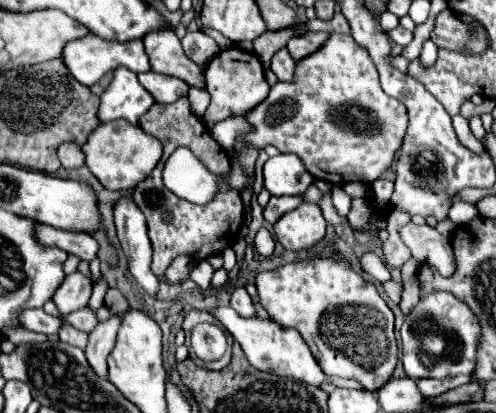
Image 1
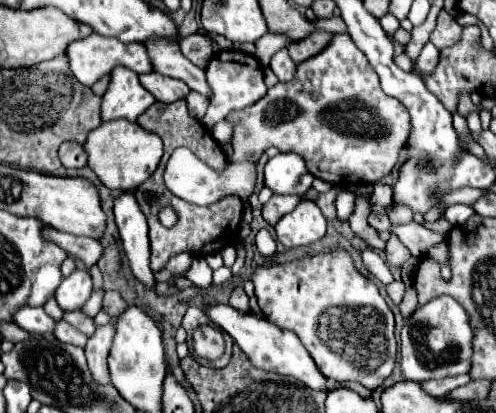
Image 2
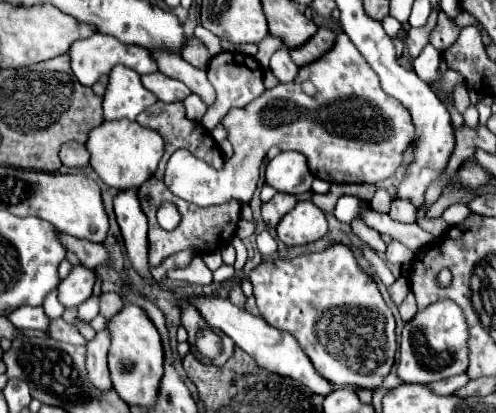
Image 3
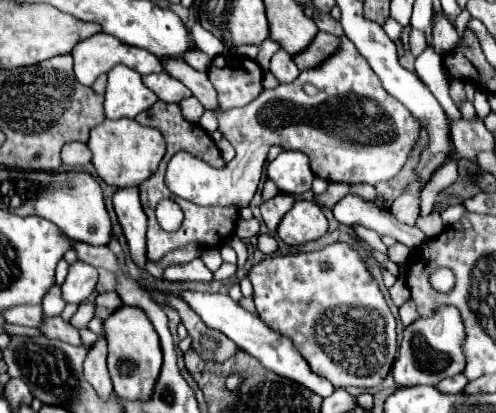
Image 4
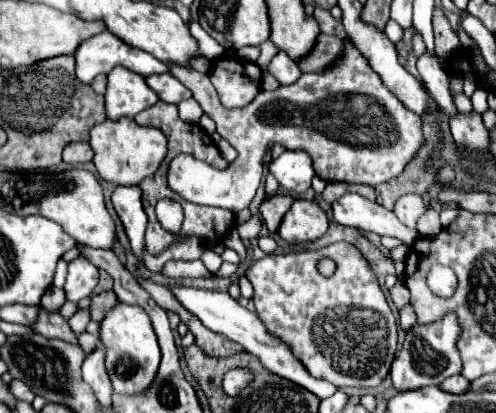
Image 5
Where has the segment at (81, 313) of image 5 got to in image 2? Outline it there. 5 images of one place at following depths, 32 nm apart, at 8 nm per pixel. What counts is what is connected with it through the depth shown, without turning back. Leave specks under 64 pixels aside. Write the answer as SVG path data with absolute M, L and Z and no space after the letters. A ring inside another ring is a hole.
M98 288L98 290L94 290L92 292L92 296L90 296L90 300L86 302L86 306L84 306L84 314L88 314L88 316L96 316L98 314L98 310L102 308L102 298L104 298L104 288Z

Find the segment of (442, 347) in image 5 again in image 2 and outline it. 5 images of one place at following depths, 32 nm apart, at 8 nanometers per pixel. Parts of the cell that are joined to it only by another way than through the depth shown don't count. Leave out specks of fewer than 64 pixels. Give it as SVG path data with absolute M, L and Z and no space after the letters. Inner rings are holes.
M442 294L418 306L402 328L402 374L406 380L424 382L446 376L468 374L472 368L472 340L474 328L470 316L460 302Z

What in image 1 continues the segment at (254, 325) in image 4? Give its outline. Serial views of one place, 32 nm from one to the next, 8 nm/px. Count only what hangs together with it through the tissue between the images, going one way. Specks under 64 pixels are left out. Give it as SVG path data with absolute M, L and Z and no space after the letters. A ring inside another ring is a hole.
M230 306L216 308L216 310L212 310L212 314L220 320L220 324L242 346L248 362L254 368L266 370L266 372L272 372L272 374L278 374L278 376L292 376L292 378L304 380L304 382L308 382L312 386L320 386L326 380L326 376L320 370L320 366L318 366L318 362L316 362L310 346L306 344L306 340L300 336L298 330L294 330L294 328L282 328L274 320L242 318Z

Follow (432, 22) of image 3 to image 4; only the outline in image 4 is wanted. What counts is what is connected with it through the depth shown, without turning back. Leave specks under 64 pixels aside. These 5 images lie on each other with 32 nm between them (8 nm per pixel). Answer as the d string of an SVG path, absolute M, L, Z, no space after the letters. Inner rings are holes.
M412 28L409 37L409 48L411 53L418 57L427 47L425 34L417 29Z

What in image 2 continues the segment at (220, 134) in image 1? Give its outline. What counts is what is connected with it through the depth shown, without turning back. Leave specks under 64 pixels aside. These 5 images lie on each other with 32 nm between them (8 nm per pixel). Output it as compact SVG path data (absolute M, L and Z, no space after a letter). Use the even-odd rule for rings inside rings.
M222 120L222 122L218 122L218 124L210 130L210 133L212 133L212 136L214 136L214 140L216 140L216 142L230 144L230 142L232 142L234 128L232 128L232 124L230 124L228 120Z

